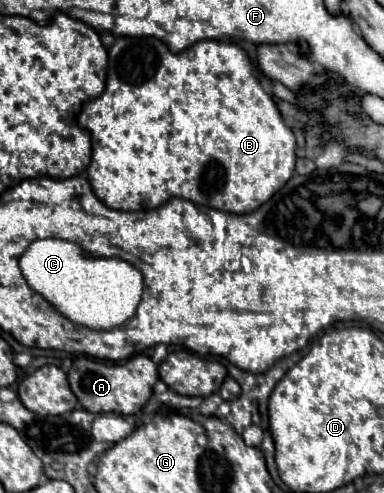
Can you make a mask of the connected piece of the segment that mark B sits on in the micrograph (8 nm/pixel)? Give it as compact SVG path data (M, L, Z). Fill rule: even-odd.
M117 38L117 42L109 48L109 74L107 74L109 90L105 86L103 94L91 102L83 104L83 110L77 118L77 124L83 126L91 134L93 156L87 166L87 176L91 188L97 198L115 210L151 210L165 204L169 198L185 198L195 204L203 204L217 210L227 210L231 214L249 214L257 210L263 202L267 202L277 190L281 190L295 170L295 136L285 126L275 102L261 88L259 80L253 74L253 64L243 48L229 42L203 40L195 42L187 50L173 54L161 40L157 38Z

